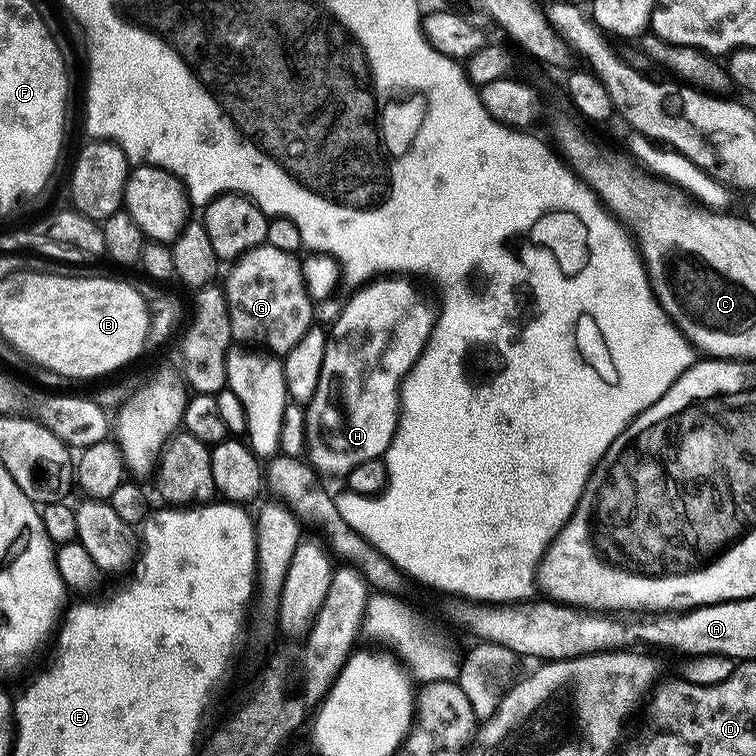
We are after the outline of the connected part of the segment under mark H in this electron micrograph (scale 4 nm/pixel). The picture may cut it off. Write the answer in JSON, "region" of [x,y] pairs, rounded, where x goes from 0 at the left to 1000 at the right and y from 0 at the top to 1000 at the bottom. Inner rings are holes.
{"region":[[[508,362],[501,368],[493,368],[472,380],[471,386],[455,402],[455,409],[444,418],[439,434],[434,439],[434,451],[431,452],[431,474],[426,479],[426,495],[421,503],[421,516],[415,519],[415,526],[409,529],[405,536],[405,556],[409,561],[405,574],[405,587],[413,593],[413,608],[410,614],[419,626],[435,624],[439,630],[459,631],[463,622],[468,622],[468,616],[474,616],[479,611],[489,611],[491,608],[501,608],[508,599],[513,597],[516,585],[524,573],[524,565],[529,557],[529,511],[534,501],[540,497],[540,492],[553,479],[553,474],[561,466],[561,459],[566,456],[566,450],[571,446],[571,438],[577,430],[578,409],[566,403],[566,397],[544,376],[544,369],[536,368],[529,362]]]}

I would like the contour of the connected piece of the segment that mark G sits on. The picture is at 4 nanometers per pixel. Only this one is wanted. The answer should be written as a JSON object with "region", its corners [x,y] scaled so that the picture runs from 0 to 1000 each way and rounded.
{"region":[[[352,320],[306,351],[307,361],[302,365],[299,392],[304,398],[307,414],[308,451],[323,458],[343,458],[360,468],[378,468],[397,451],[399,442],[405,442],[405,437],[414,433],[415,398],[407,389],[407,376],[397,361],[392,341],[390,337],[368,331],[362,324]]]}

